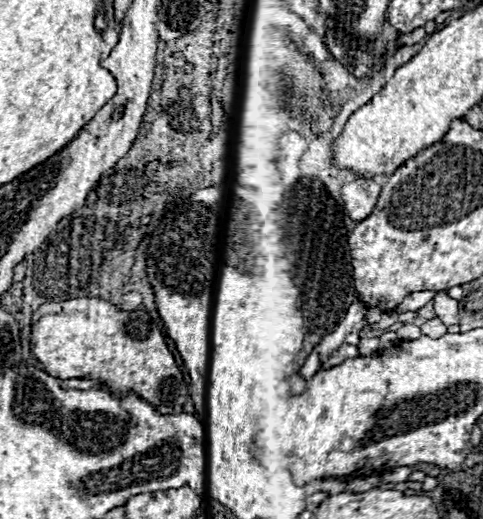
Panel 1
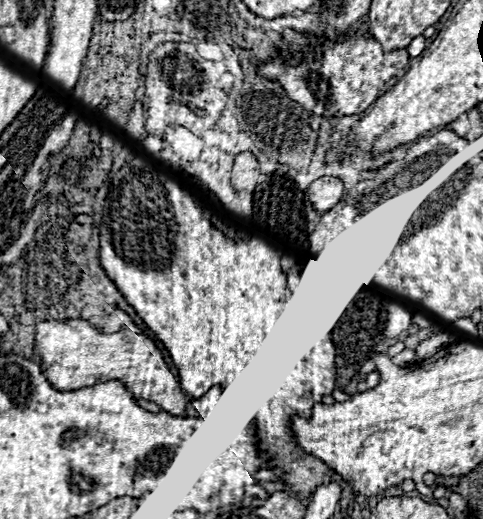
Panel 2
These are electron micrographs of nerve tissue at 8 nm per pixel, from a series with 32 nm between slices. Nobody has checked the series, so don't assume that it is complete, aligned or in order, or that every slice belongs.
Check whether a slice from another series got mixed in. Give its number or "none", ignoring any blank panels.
none

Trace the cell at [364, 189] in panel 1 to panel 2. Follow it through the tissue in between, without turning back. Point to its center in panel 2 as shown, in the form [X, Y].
[326, 191]

